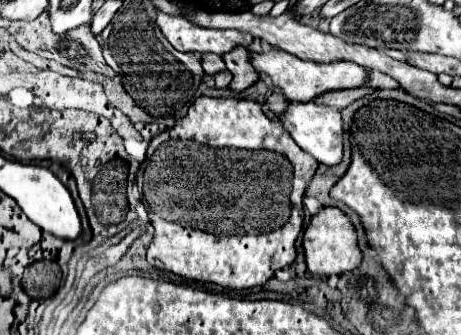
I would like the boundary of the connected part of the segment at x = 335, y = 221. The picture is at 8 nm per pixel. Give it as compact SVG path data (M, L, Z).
M323 207L309 223L303 233L303 249L307 267L315 275L341 275L361 265L361 249L357 245L357 233L349 217L337 207Z

